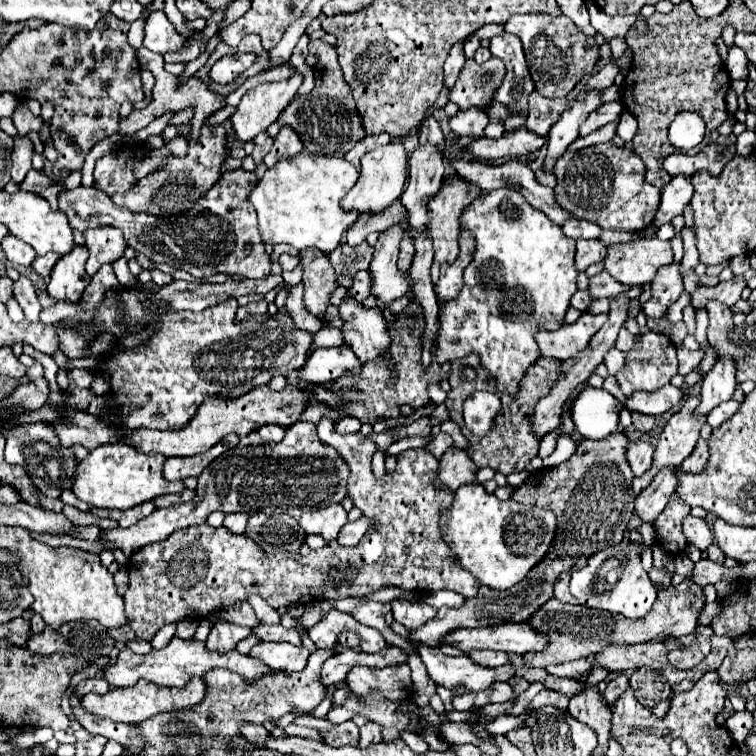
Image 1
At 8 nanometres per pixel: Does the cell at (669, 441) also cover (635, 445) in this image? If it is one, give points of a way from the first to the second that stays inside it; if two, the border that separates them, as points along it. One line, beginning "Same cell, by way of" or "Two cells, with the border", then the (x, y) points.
Two cells, with the border (633, 477), (643, 476), (651, 468), (651, 465), (653, 464), (653, 455), (655, 452), (655, 447)

